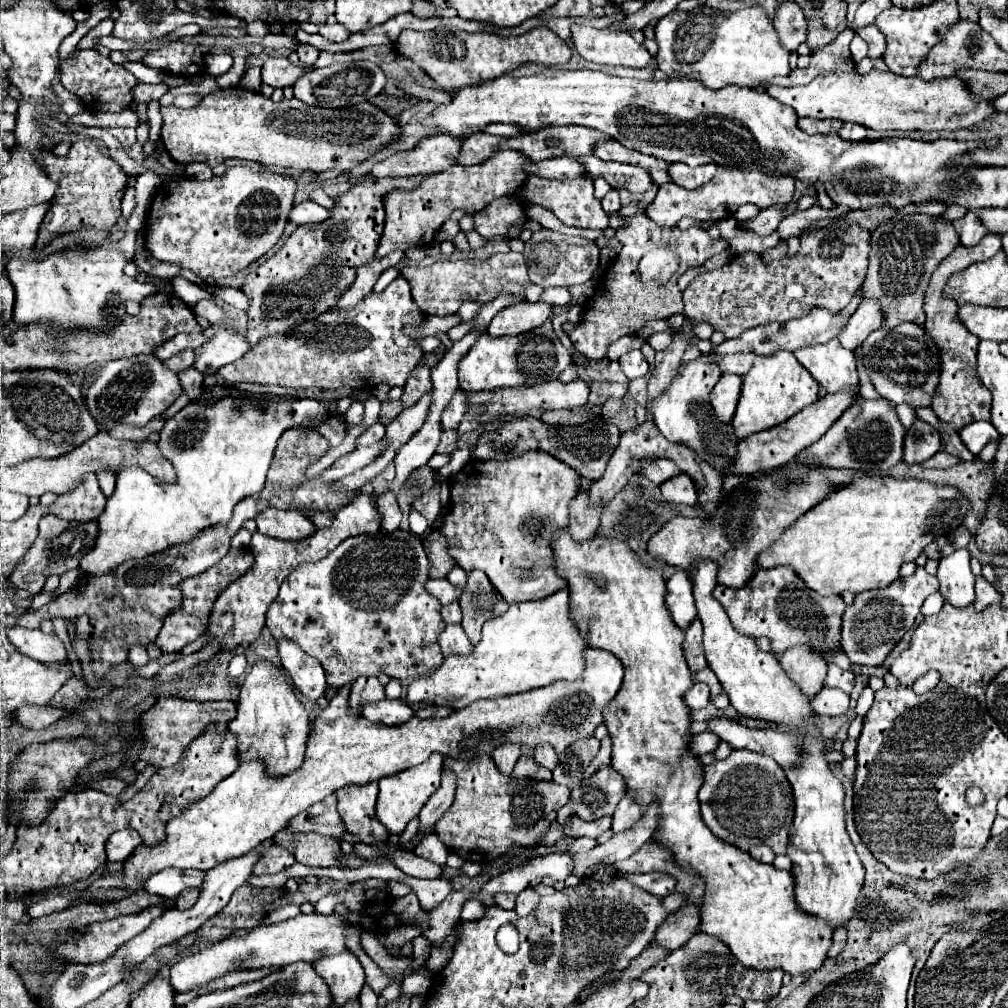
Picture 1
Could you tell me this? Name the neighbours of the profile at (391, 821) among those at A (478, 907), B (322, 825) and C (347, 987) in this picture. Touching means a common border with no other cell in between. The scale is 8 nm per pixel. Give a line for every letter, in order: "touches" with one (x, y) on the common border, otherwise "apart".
A: apart
B: apart
C: apart

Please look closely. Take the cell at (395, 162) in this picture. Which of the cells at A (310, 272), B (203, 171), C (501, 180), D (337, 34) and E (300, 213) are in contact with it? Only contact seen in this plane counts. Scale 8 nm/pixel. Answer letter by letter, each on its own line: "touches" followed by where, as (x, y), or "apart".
A: touches (397, 177)
B: apart
C: touches (441, 172)
D: apart
E: apart

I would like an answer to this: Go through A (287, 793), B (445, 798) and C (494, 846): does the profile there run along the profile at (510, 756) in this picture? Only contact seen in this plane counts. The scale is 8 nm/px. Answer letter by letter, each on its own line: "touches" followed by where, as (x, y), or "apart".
A: touches (503, 745)
B: apart
C: touches (497, 767)

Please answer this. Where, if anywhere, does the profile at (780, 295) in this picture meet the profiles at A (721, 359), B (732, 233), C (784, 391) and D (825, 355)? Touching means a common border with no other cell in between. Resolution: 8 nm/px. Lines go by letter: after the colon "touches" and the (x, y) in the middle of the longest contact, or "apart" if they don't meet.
A: touches (784, 321)
B: touches (748, 252)
C: apart
D: apart

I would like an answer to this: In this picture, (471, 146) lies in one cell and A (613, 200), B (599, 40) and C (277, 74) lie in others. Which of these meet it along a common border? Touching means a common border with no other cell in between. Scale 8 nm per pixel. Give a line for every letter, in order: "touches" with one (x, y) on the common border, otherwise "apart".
A: apart
B: apart
C: apart

